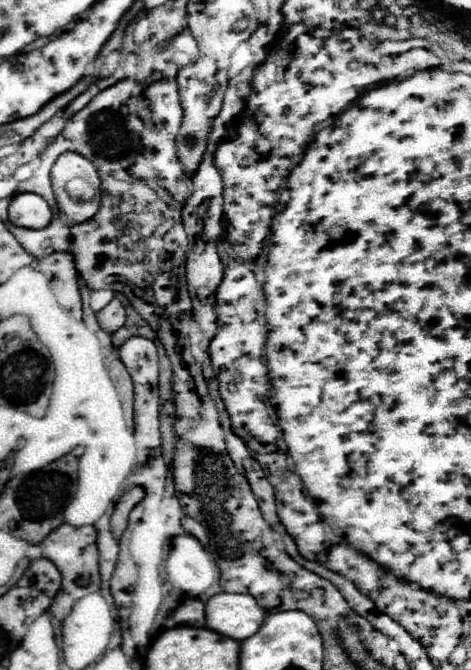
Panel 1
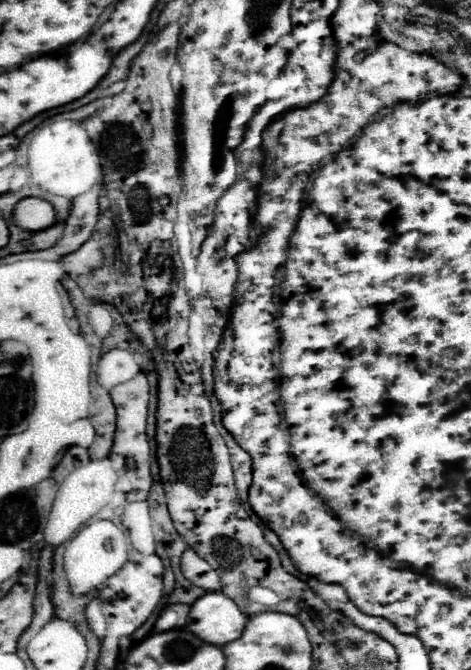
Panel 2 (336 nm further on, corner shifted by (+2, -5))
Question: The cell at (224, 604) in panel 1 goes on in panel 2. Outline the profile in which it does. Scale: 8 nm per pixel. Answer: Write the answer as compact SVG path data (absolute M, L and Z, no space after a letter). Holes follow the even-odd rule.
M204 592L188 614L188 630L214 646L224 646L242 636L248 616L222 592Z

